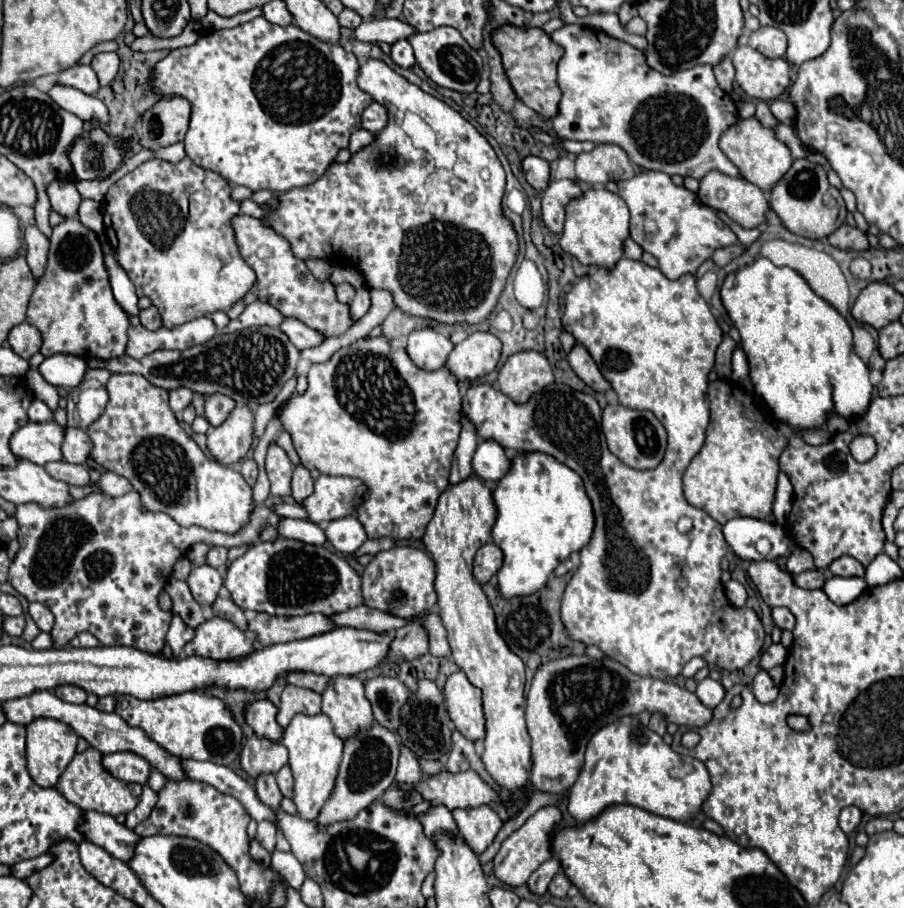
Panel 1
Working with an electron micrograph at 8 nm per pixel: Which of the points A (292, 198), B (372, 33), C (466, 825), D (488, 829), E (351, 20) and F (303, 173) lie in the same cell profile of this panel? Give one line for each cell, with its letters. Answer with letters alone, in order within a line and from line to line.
A
B
C D
E
F

